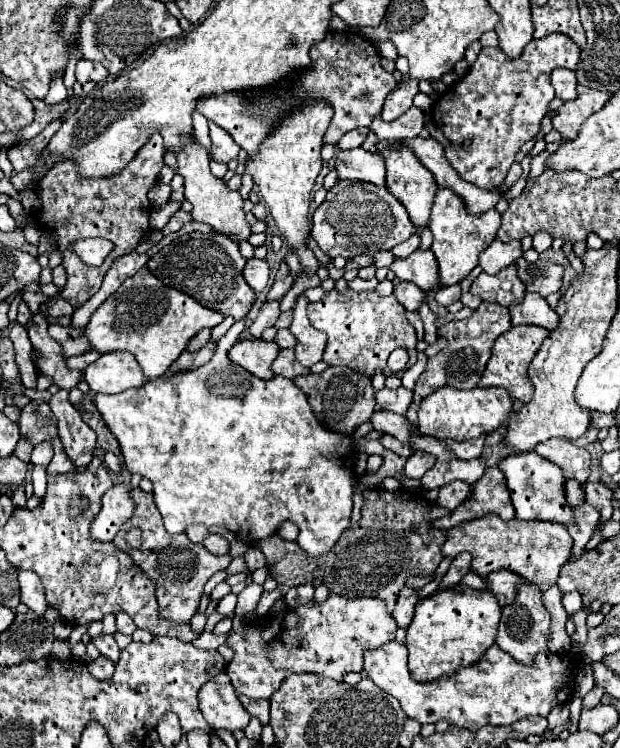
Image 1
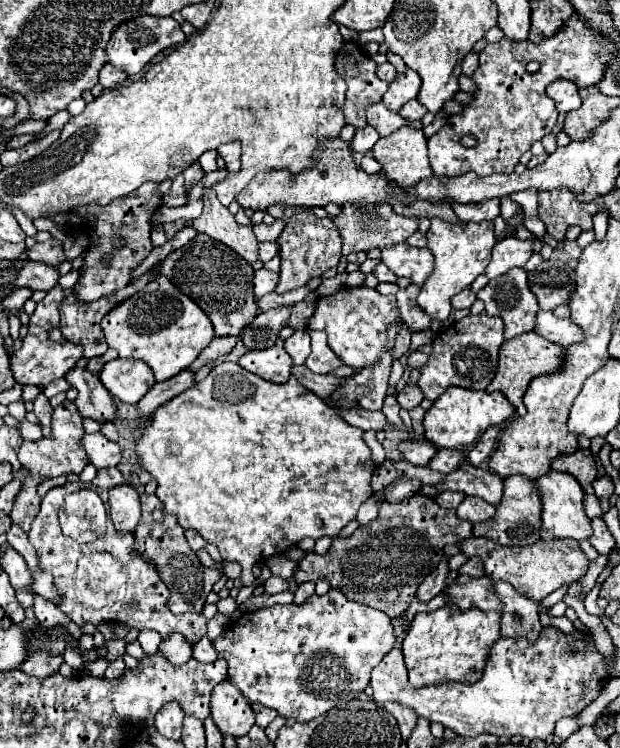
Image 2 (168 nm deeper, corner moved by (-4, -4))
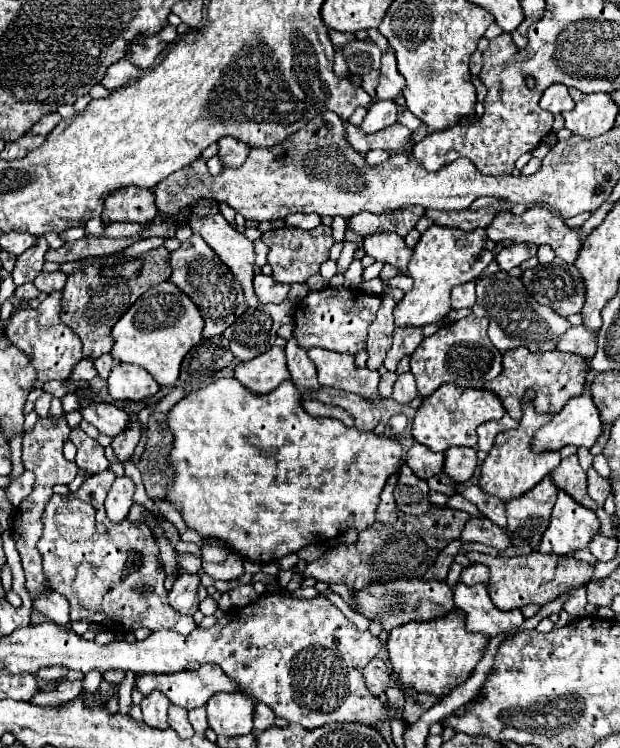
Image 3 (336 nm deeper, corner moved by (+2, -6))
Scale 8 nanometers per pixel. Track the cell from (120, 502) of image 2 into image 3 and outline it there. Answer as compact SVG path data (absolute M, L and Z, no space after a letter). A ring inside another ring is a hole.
M126 476L116 478L116 482L112 484L112 488L106 496L106 516L108 516L108 520L122 522L128 516L128 510L134 504L132 494L134 494L134 482Z

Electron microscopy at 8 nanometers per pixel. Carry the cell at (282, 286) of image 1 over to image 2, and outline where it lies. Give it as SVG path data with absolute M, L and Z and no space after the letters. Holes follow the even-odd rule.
M296 210L294 216L288 218L286 228L282 230L278 242L278 256L282 260L280 266L280 282L276 286L278 294L304 286L308 280L322 276L324 270L338 266L342 252L340 252L340 234L334 220L328 216L324 220L316 218L312 210Z

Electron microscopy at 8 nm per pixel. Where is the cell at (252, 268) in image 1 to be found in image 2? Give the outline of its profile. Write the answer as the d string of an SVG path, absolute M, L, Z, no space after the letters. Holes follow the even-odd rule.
M266 268L254 272L254 294L256 294L256 298L262 298L264 294L274 292L276 284L278 284L278 274L276 272L270 272Z

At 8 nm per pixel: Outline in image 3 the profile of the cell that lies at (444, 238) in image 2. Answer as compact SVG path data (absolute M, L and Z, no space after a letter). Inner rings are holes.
M432 224L414 248L412 262L408 264L408 276L414 280L414 288L394 308L396 326L424 326L440 322L450 312L450 290L458 284L476 280L478 274L492 262L492 252L486 248L484 228L464 232Z

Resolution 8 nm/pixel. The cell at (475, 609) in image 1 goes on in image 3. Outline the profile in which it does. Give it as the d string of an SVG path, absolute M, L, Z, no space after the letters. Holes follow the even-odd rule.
M456 608L444 618L428 622L408 622L392 628L392 632L388 634L386 648L390 652L394 674L404 686L414 688L416 692L428 692L442 698L470 678L474 666L484 656L488 642L488 636L466 630L466 616Z

